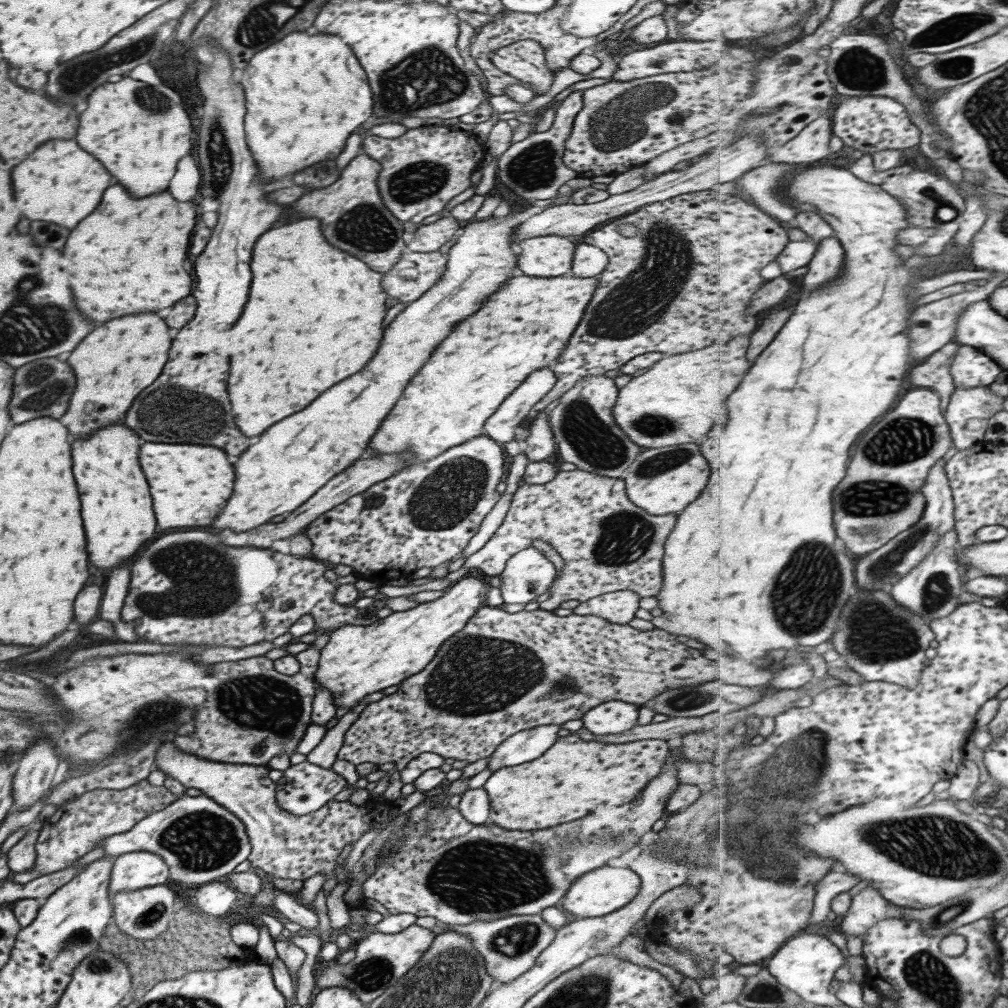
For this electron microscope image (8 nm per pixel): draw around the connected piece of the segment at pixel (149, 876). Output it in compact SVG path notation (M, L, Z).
M129 852L115 857L109 875L109 896L121 891L139 890L169 883L164 861L151 852Z

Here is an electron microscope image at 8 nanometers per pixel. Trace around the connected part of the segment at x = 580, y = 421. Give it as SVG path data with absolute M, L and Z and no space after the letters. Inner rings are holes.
M583 376L572 388L569 388L558 398L559 403L549 413L549 428L556 442L554 460L575 464L576 468L599 476L619 479L622 478L627 467L638 456L641 449L633 444L615 424L611 407L617 398L618 389L611 378L605 376Z

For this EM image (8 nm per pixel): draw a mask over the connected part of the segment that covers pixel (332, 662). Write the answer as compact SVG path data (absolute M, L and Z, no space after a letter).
M467 574L453 582L444 590L444 594L441 597L433 601L419 603L407 610L392 612L384 618L371 622L371 624L345 624L341 628L328 632L329 639L319 651L319 660L313 673L314 688L323 686L331 694L335 709L350 709L363 696L383 690L387 686L395 686L408 676L417 674L431 661L443 642L461 630L463 625L469 621L475 611L481 606L484 597L479 595L487 588L486 579L486 577L477 578Z

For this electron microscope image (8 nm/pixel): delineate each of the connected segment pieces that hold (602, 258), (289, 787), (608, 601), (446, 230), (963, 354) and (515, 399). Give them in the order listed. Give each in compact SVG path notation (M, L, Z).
M580 243L575 245L568 274L577 278L591 278L605 268L607 261L607 255L600 248Z
M307 761L289 765L283 775L274 782L274 802L276 806L292 816L303 817L309 812L316 812L323 804L332 800L337 792L347 788L347 782L332 770L315 766Z
M629 590L609 592L580 602L571 613L577 616L599 616L611 624L627 624L639 608L639 596Z
M446 214L446 216L427 225L419 224L405 248L411 252L437 251L439 246L445 244L461 227L462 223L451 218L450 214Z
M961 345L952 366L957 389L989 387L1003 374L1004 368L973 346Z
M549 366L529 373L525 380L499 404L495 412L487 417L482 428L483 435L500 444L514 440L519 424L529 409L551 391L555 382L555 376Z

